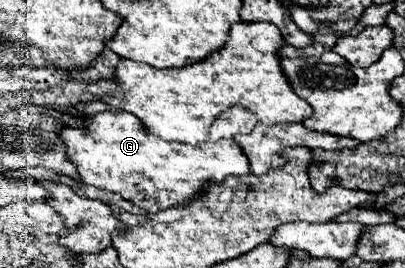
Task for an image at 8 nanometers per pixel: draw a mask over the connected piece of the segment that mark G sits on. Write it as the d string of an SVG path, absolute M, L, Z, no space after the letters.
M106 111L86 117L84 129L64 127L60 137L68 145L68 155L86 185L114 191L152 215L206 195L210 185L222 183L228 175L240 177L250 173L250 161L242 155L242 147L238 147L234 139L196 145L166 141L148 135L142 121L122 111Z

